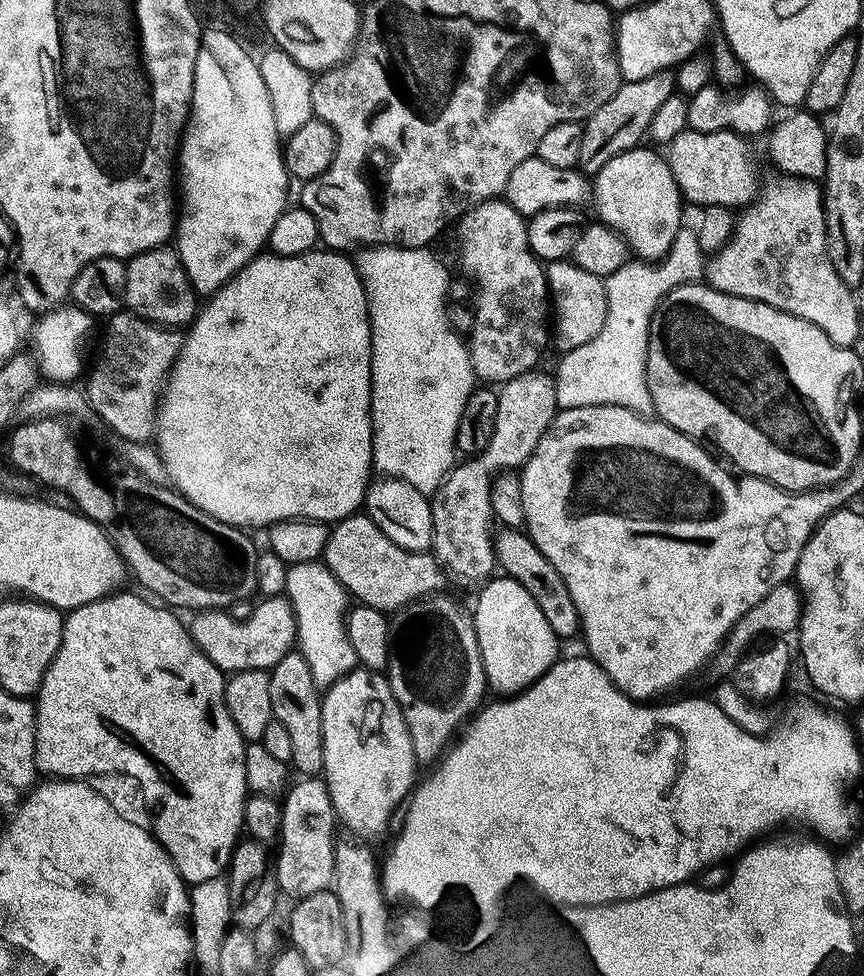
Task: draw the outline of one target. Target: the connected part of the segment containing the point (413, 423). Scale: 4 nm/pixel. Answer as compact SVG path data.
M364 246L359 249L359 252L360 257L355 257L354 263L356 269L360 272L360 277L366 290L368 321L372 331L372 463L375 471L381 477L410 482L410 486L414 486L414 490L425 494L433 494L457 463L456 435L458 434L459 420L462 418L467 399L470 398L473 389L478 384L470 362L470 354L468 353L465 337L463 335L459 336L452 329L452 324L448 321L448 312L444 309L444 304L447 305L449 303L448 286L450 275L448 276L447 270L444 269L443 262L436 260L435 254L428 248Z

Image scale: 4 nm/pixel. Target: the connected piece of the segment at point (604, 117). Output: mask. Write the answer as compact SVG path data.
M672 70L655 72L650 74L650 78L621 83L610 102L598 106L598 110L594 110L594 114L583 121L582 151L578 154L579 171L589 178L595 177L602 166L610 162L610 158L618 158L618 154L637 147L647 137L650 122L661 109L662 102L675 92L676 74Z

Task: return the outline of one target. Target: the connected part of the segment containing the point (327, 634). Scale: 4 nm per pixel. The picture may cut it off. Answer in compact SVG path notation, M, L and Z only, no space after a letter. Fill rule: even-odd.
M323 562L293 564L287 571L283 591L296 618L298 651L306 660L314 684L327 686L340 676L351 672L358 664L344 627L345 609L349 607L349 597L338 578Z

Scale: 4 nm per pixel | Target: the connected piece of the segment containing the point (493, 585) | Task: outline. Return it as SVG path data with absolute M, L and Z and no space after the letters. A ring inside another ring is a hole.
M503 574L496 577L497 580L489 579L489 584L477 594L476 609L470 612L470 619L487 687L496 694L515 694L529 688L556 663L558 637L550 630L550 622L546 622L542 610L538 610L538 602L518 582Z

